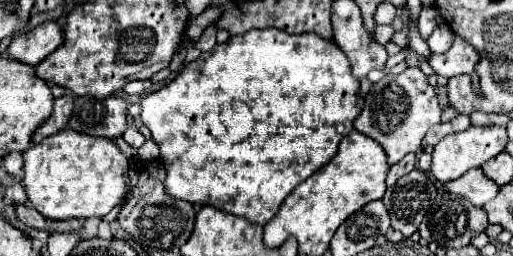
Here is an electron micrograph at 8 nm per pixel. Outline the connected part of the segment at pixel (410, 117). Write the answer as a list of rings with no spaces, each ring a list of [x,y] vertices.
[[[408,67],[398,77],[388,75],[370,89],[362,113],[354,119],[354,129],[380,143],[388,157],[388,165],[394,165],[404,155],[416,153],[426,131],[440,123],[440,113],[436,89],[428,83],[428,77],[418,67]]]

